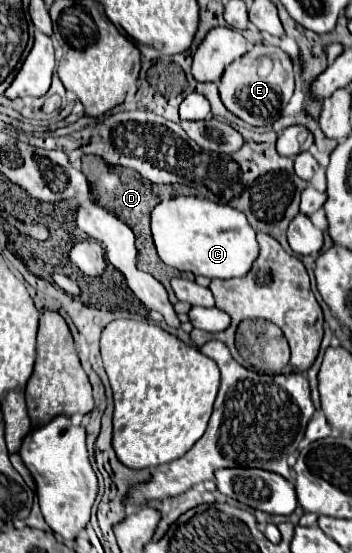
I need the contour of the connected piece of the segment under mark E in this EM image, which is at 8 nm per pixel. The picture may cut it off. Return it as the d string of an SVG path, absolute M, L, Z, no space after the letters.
M259 42L245 56L225 68L225 74L219 80L219 94L225 108L247 124L273 124L293 96L293 62L279 46Z

